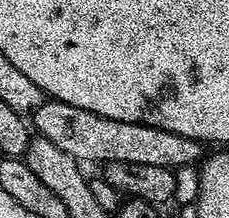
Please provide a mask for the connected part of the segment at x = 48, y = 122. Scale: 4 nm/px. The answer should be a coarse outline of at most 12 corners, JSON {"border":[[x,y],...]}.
{"border":[[46,100],[41,138],[81,164],[154,164],[205,157],[199,138]]}

